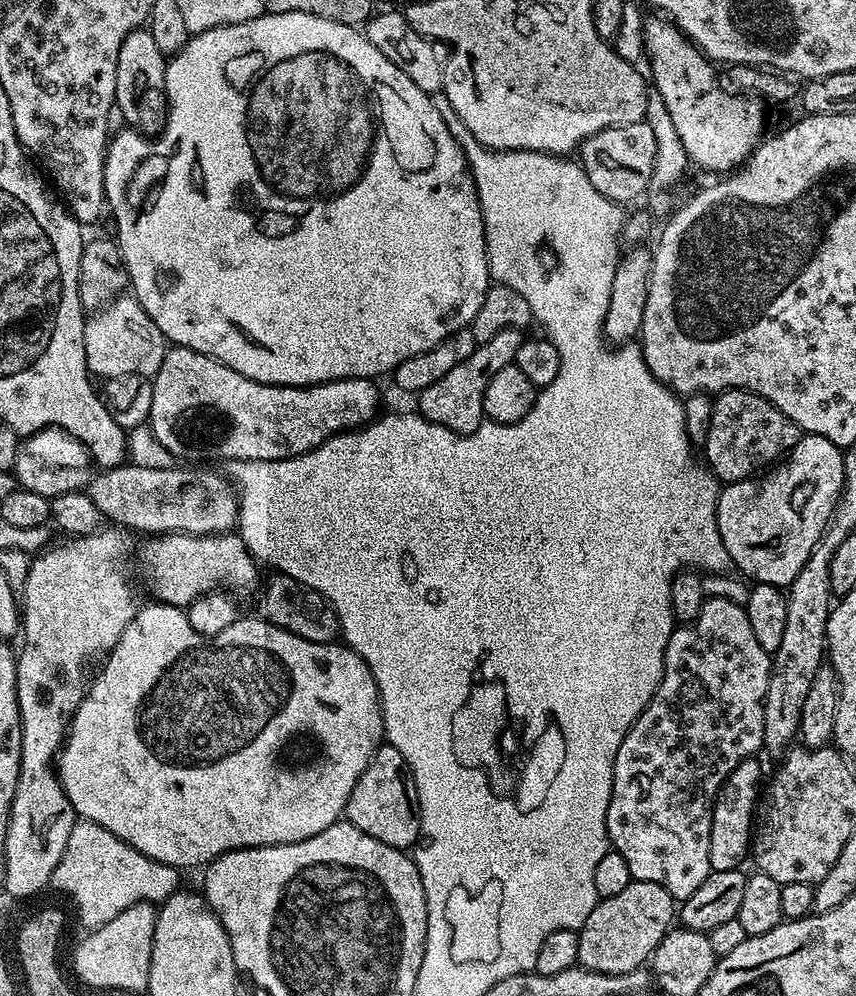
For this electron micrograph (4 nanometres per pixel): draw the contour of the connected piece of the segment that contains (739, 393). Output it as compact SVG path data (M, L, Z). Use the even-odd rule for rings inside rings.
M729 388L727 392L719 393L712 401L710 434L707 442L702 446L702 456L704 452L703 459L717 481L733 484L739 480L749 479L761 470L775 465L800 441L801 435L800 427L790 418L786 418L786 414L782 414L782 410L778 410L778 406L766 402L766 398L753 392L744 392L741 388Z

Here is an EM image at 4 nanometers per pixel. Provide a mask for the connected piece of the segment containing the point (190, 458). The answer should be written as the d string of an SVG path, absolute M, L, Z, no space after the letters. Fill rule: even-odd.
M175 346L165 351L162 366L158 366L150 383L152 397L147 425L158 442L180 462L288 460L291 456L305 456L332 436L371 424L381 411L377 381L367 376L310 384L307 388L287 388L284 384L254 382L206 354Z

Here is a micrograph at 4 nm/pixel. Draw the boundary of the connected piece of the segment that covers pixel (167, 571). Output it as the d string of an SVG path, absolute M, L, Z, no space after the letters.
M170 532L145 540L148 541L138 552L138 576L144 579L153 601L187 609L198 597L217 589L241 598L252 591L253 595L261 587L262 576L256 573L258 561L239 534L191 536L185 532Z

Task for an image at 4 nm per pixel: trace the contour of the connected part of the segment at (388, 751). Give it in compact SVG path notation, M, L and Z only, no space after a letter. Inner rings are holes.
M381 743L370 766L366 766L362 778L358 778L348 799L346 820L358 826L362 834L370 834L370 838L378 838L378 842L401 850L411 849L420 839L420 807L414 778L406 758L402 758L392 744Z

